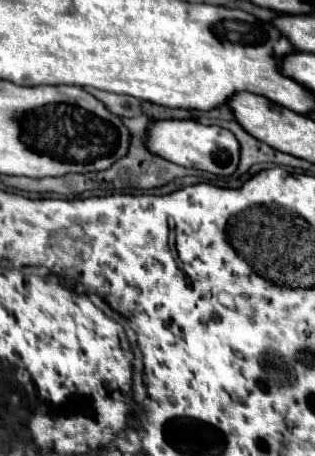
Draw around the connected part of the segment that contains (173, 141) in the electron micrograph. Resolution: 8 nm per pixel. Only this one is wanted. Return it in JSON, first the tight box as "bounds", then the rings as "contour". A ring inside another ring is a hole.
{"bounds":[144,120,240,176],"contour":[[[156,120],[146,130],[146,142],[144,146],[148,152],[174,162],[184,168],[198,168],[204,172],[228,176],[236,170],[238,158],[240,158],[240,146],[238,140],[232,136],[232,132],[220,128],[220,126],[204,126],[194,120]]]}

